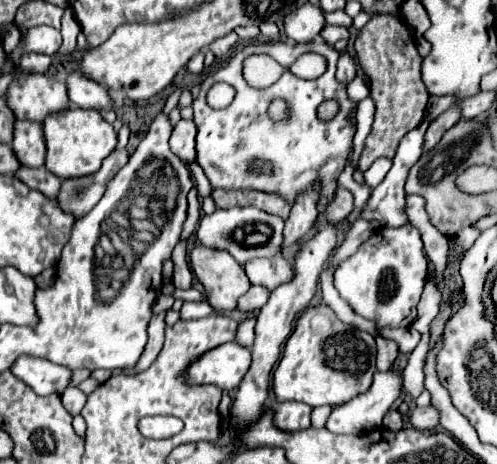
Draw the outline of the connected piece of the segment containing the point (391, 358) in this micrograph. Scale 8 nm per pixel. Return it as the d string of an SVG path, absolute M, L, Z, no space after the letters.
M377 336L377 370L379 372L391 370L393 364L395 364L397 354L399 354L399 348L393 340Z

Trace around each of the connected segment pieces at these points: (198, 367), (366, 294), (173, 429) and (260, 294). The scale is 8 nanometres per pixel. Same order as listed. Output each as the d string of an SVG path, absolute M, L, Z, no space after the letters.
M235 342L221 344L203 352L199 360L193 360L185 372L187 384L215 384L221 390L233 390L241 384L251 364L251 350Z
M405 224L403 228L381 228L363 242L353 256L339 264L335 288L359 316L373 320L379 328L411 326L417 318L417 302L423 292L427 264L421 234L413 224Z
M147 416L139 422L139 430L145 438L171 438L183 428L183 422L173 416Z
M251 286L251 290L239 300L239 310L243 312L259 312L269 300L269 290L263 286Z

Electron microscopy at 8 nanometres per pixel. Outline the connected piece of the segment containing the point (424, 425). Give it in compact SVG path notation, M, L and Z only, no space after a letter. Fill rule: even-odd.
M431 404L425 408L413 408L409 420L417 430L435 430L439 426L439 410Z

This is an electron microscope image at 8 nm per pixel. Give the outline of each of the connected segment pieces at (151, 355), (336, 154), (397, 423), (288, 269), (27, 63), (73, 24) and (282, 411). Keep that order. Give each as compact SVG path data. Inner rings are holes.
M159 314L159 316L153 316L151 322L149 322L149 342L147 342L147 348L143 350L143 356L139 358L139 364L135 364L135 368L125 368L123 372L125 374L135 374L139 370L145 370L149 362L153 362L159 354L159 350L163 348L163 338L165 338L165 320L163 320L165 314Z
M321 36L307 44L295 44L291 40L287 42L267 42L267 44L247 44L243 50L239 50L225 68L209 74L203 84L201 92L193 102L195 110L195 124L197 124L197 162L205 170L205 176L211 182L211 188L223 188L223 190L263 190L263 192L275 192L289 204L295 202L295 198L313 184L319 184L319 214L325 212L325 206L335 198L337 190L337 176L347 166L347 160L353 152L353 136L355 136L355 112L357 104L351 104L347 96L347 86L335 78L339 52L329 46ZM307 50L323 50L323 56L327 58L327 72L317 80L303 80L291 74L289 66ZM251 54L267 54L275 58L283 68L283 76L265 90L251 88L241 70L245 56ZM215 82L227 82L231 84L237 94L235 100L223 108L213 110L205 94ZM281 98L287 102L287 118L285 120L271 120L267 108L271 100ZM325 98L337 98L341 104L339 114L329 120L321 122L317 118L317 106Z
M390 410L383 418L383 428L396 432L403 428L402 415L397 410Z
M275 254L271 258L249 260L243 268L251 284L263 284L269 290L275 290L279 284L285 284L293 278L293 264L281 254Z
M23 54L21 58L21 72L47 72L47 68L51 66L51 56L43 56L43 54Z
M70 7L65 9L60 33L62 36L62 45L58 51L61 55L71 54L77 46L77 36L81 32L81 28Z
M273 402L271 408L275 410L275 424L281 430L287 432L297 432L297 430L305 430L311 426L311 406L303 404L303 402Z

